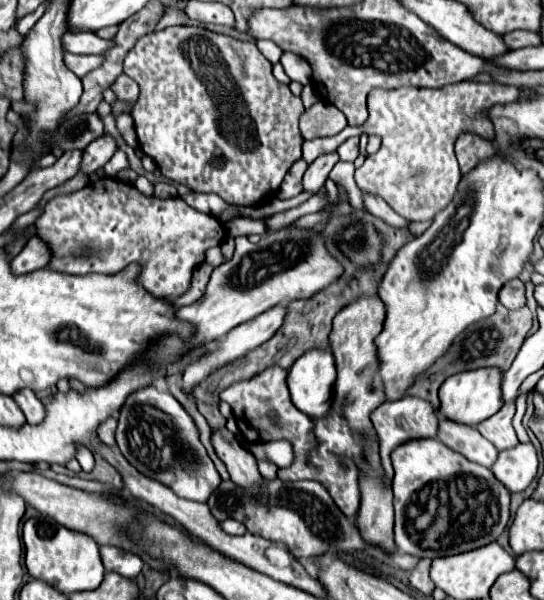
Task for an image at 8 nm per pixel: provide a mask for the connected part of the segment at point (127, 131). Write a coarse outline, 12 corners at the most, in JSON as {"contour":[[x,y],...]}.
{"contour":[[116,116],[116,124],[126,144],[138,148],[132,116]]}

